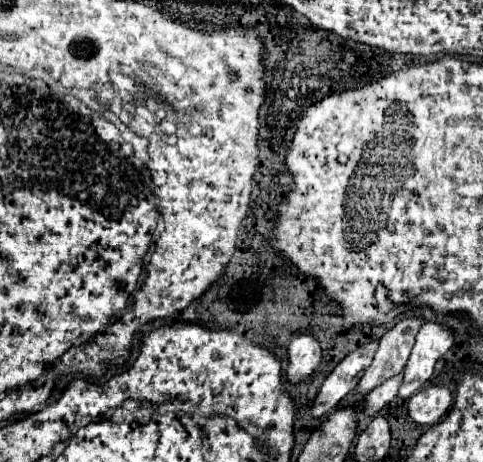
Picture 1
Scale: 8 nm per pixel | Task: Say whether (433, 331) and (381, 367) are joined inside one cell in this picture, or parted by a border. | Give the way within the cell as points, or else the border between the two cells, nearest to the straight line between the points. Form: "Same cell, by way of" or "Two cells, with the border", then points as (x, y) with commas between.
Two cells, with the border (403, 371), (403, 369), (405, 369), (405, 365), (407, 364), (408, 358), (412, 353), (412, 348), (414, 347), (416, 336), (423, 324)

